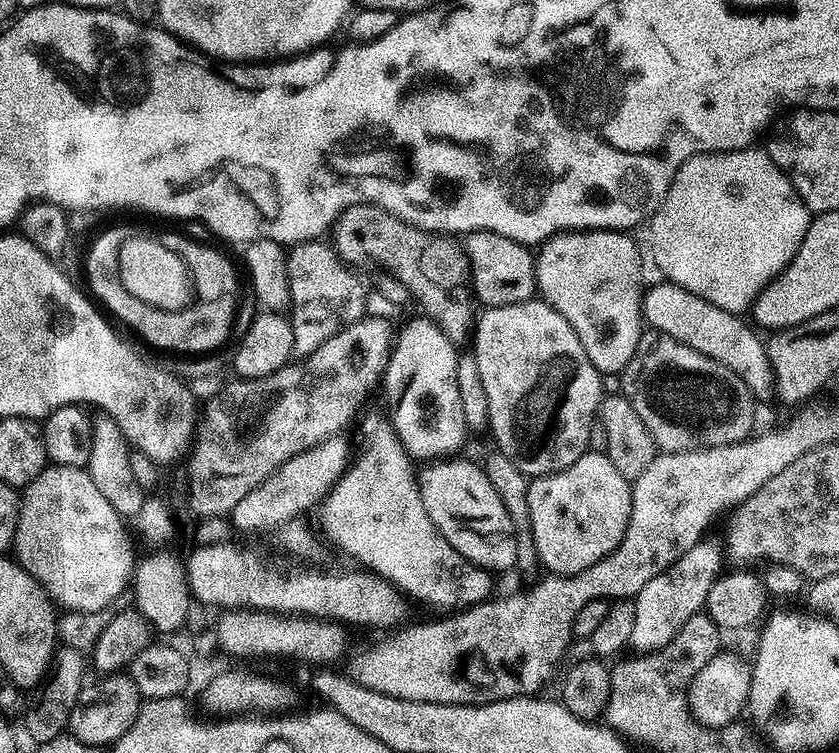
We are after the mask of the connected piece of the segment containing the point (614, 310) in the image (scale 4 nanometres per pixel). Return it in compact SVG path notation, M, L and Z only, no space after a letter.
M565 230L549 236L534 256L539 295L570 322L590 362L601 374L623 373L634 358L645 323L640 252L628 236L624 230Z

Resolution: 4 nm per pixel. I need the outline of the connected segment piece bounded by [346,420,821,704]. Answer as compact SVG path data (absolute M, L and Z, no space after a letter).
M792 420L785 428L780 428L777 432L764 432L761 436L755 436L753 435L751 438L741 440L735 444L721 444L716 442L713 443L711 448L699 448L698 450L690 450L689 452L660 452L650 462L650 466L646 466L646 470L642 470L640 477L631 481L632 513L628 519L628 528L624 531L622 542L609 556L602 558L598 562L594 562L594 566L590 566L586 570L582 570L573 576L545 575L545 580L543 578L539 579L532 586L534 588L529 592L528 596L508 596L505 600L489 598L479 604L465 607L463 610L453 611L451 614L448 614L450 616L446 617L445 620L432 620L429 624L409 623L407 626L385 635L388 637L385 640L378 641L373 648L368 648L365 652L358 653L349 662L348 668L346 667L347 675L354 682L358 682L370 690L378 690L382 694L390 694L394 698L417 700L418 702L434 702L435 704L489 704L495 700L505 700L506 698L514 698L515 696L537 695L541 691L539 688L555 674L556 663L563 658L564 651L568 648L568 643L573 643L572 627L574 626L574 614L578 614L578 610L582 610L582 606L586 606L586 602L605 598L611 598L613 601L635 598L642 590L642 586L646 586L646 582L650 582L650 578L654 578L659 572L667 570L675 560L682 558L682 554L686 554L686 550L690 550L695 544L700 543L702 537L707 533L704 531L711 526L712 519L723 508L729 507L728 509L731 509L733 506L739 506L744 501L749 500L760 487L766 482L770 482L770 478L774 478L774 474L782 474L782 470L786 470L786 466L793 464L803 452L811 452L813 448L817 447L818 441L821 439L821 437L819 438L819 430L812 428L812 424L808 420Z

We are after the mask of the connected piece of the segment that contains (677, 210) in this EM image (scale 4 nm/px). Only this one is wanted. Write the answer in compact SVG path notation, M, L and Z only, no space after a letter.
M756 147L691 156L678 174L674 174L666 198L652 213L647 225L652 239L652 260L660 267L665 281L737 314L751 309L760 291L788 267L798 246L802 246L802 238L806 238L810 219L808 207L800 201L788 175L768 157L763 147Z

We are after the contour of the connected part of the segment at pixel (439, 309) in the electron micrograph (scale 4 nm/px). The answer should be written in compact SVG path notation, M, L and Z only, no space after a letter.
M355 204L337 218L334 225L334 247L337 256L345 262L352 260L377 260L390 271L396 272L395 279L409 291L413 301L420 303L420 308L427 319L432 320L440 327L440 332L450 338L450 342L457 346L469 343L474 332L474 325L478 319L478 308L474 303L474 293L466 283L466 273L468 272L468 253L464 250L464 245L459 239L448 234L439 232L427 232L421 228L416 228L412 224L407 224L394 214L390 214L384 208L377 208L374 204Z

